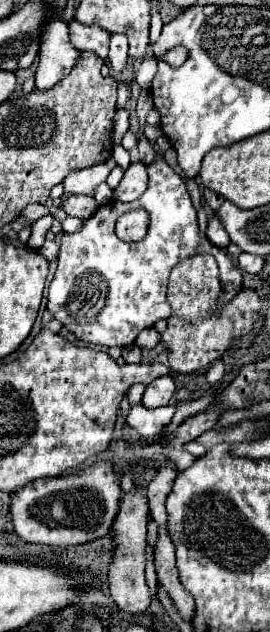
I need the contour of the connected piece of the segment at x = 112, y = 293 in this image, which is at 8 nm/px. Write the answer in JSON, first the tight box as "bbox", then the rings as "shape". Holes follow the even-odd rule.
{"bbox":[48,155,244,347],"shape":[[[158,155],[156,163],[148,165],[148,175],[150,183],[140,199],[130,203],[110,199],[86,219],[76,233],[62,235],[58,269],[48,291],[48,311],[84,343],[128,347],[136,341],[142,329],[154,327],[160,319],[168,319],[172,315],[172,307],[166,301],[168,275],[176,263],[196,251],[212,253],[218,261],[222,283],[218,305],[230,303],[230,299],[234,299],[244,287],[242,271],[232,265],[228,253],[214,247],[200,233],[196,209],[182,177],[168,167],[162,155]],[[132,209],[146,209],[150,213],[148,235],[138,243],[120,241],[114,233],[118,217]]]}

